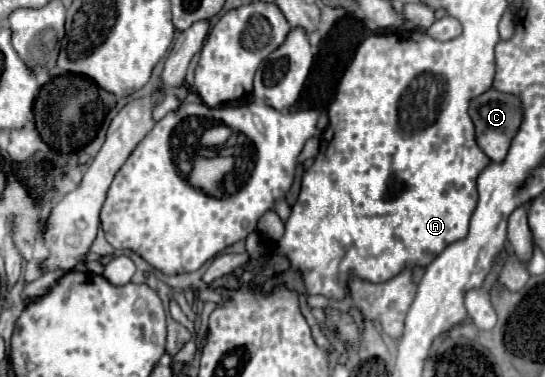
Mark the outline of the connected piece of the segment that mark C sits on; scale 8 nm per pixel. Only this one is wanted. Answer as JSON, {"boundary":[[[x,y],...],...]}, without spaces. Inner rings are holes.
{"boundary":[[[494,88],[486,90],[484,94],[480,94],[478,98],[472,98],[470,100],[470,108],[468,108],[468,114],[474,122],[474,128],[476,128],[476,142],[480,146],[480,150],[494,162],[502,162],[504,156],[508,154],[508,148],[510,148],[510,140],[512,136],[516,134],[520,122],[522,122],[522,104],[516,96],[512,94],[504,94],[504,92],[498,92]]]}

